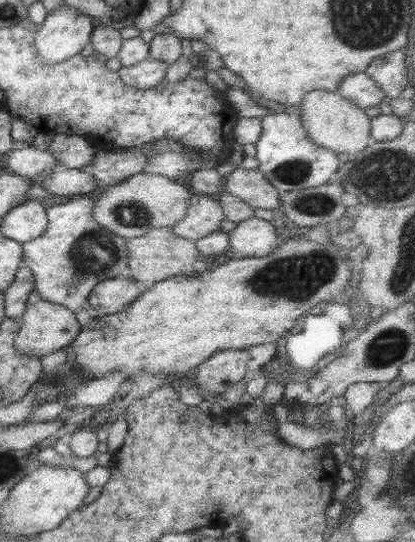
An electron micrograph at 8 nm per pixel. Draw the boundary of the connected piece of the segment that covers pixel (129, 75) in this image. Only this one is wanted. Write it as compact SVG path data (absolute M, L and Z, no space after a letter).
M147 59L140 61L137 65L122 67L118 73L123 83L133 85L137 89L149 89L156 87L167 73L167 63L157 59Z

